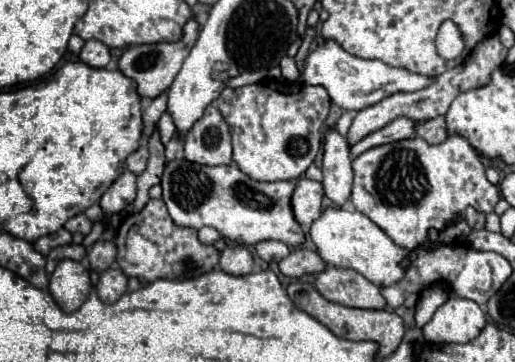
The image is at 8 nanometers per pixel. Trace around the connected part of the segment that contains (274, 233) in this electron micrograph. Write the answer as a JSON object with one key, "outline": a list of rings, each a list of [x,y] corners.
{"outline":[[[176,154],[176,158],[166,164],[160,184],[162,184],[162,200],[176,226],[188,226],[188,228],[196,228],[196,230],[204,228],[204,226],[212,226],[224,238],[238,242],[238,244],[246,244],[246,246],[254,246],[256,242],[262,242],[262,240],[278,240],[288,246],[304,244],[304,232],[302,232],[300,224],[294,220],[292,206],[290,206],[290,196],[296,186],[294,180],[256,182],[256,180],[248,178],[234,162],[226,164],[226,166],[202,166],[202,164],[184,160],[182,154]]]}

